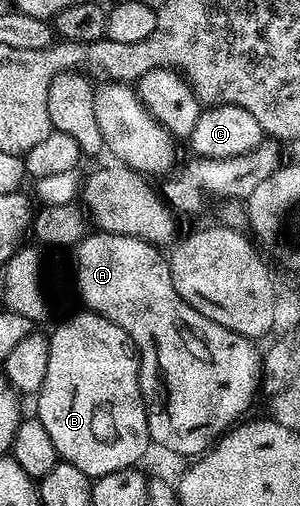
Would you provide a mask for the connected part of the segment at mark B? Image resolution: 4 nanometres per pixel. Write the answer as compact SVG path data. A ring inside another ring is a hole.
M83 310L81 314L72 316L67 323L49 332L48 374L44 376L44 385L36 396L36 417L44 429L48 429L48 437L52 437L52 445L56 445L61 462L76 465L80 473L97 477L138 465L142 454L152 447L152 440L146 402L142 399L142 390L138 384L139 356L130 342L129 333L92 311Z

